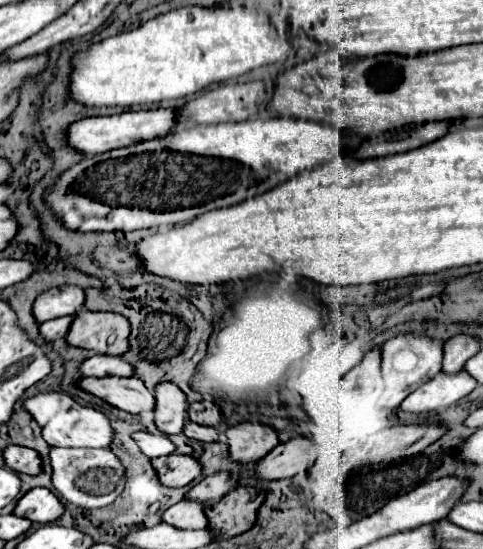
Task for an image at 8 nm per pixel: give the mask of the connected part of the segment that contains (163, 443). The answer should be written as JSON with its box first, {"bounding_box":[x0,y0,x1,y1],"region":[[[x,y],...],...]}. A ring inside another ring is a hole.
{"bounding_box":[133,431,177,459],"region":[[[137,431],[137,433],[133,433],[133,441],[139,445],[139,449],[149,459],[159,457],[159,455],[177,453],[177,445],[167,435],[155,435],[155,433],[149,433],[149,431]]]}

